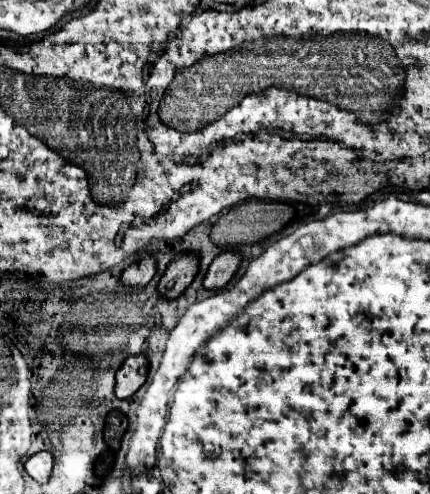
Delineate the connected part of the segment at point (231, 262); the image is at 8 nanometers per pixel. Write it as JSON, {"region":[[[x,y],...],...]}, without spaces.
{"region":[[[226,250],[226,252],[220,252],[210,268],[208,268],[208,274],[204,278],[204,288],[206,290],[212,290],[212,288],[224,288],[232,276],[238,272],[240,268],[240,262],[242,262],[242,256],[238,252],[232,252],[232,250]]]}

